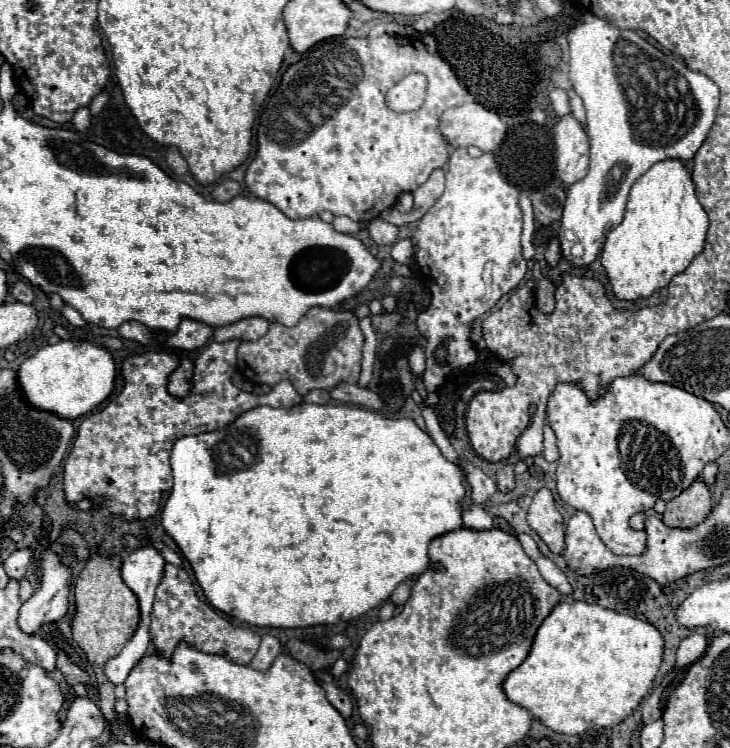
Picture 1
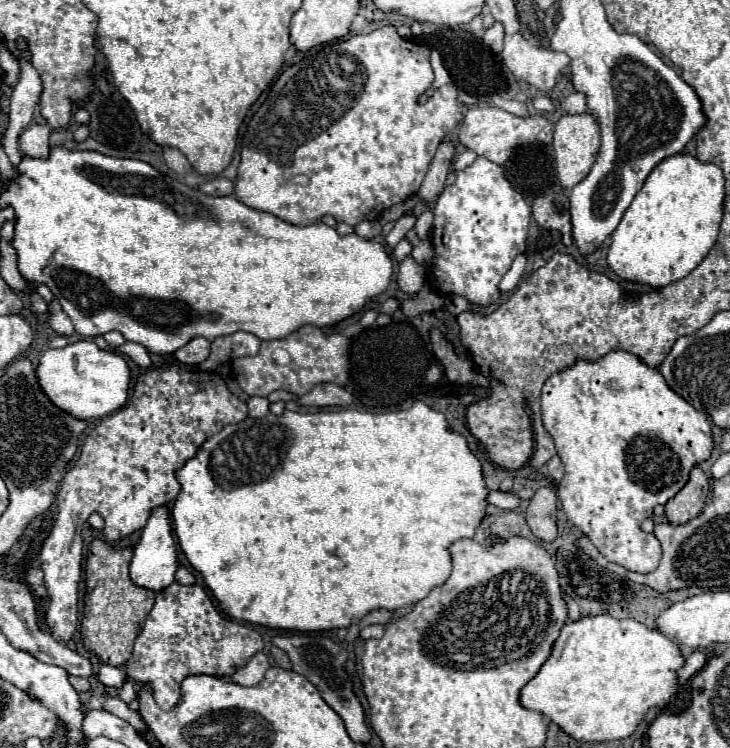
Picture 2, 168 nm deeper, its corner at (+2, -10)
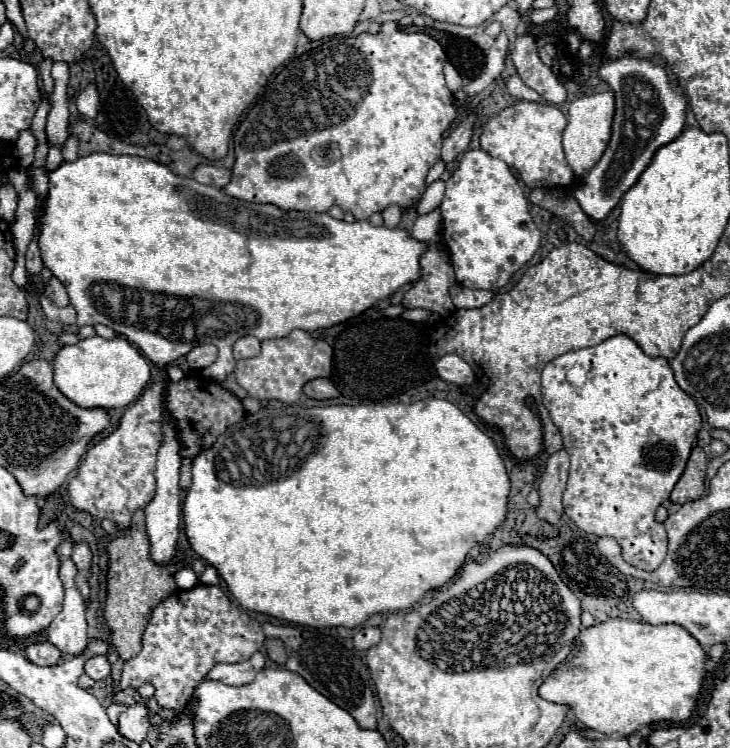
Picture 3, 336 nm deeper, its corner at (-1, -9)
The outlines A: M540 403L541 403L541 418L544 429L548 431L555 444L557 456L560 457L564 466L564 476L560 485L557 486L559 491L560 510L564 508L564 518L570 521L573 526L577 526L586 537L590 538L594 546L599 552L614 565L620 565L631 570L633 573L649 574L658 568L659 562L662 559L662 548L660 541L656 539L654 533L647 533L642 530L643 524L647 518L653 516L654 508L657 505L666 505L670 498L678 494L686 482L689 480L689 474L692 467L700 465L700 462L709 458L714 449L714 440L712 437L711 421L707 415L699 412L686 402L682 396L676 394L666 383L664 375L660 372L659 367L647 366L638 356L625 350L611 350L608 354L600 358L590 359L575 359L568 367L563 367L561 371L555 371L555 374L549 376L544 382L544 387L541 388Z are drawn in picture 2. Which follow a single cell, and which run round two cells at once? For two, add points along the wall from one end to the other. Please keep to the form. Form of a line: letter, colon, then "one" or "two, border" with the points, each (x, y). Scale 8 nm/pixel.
A: one

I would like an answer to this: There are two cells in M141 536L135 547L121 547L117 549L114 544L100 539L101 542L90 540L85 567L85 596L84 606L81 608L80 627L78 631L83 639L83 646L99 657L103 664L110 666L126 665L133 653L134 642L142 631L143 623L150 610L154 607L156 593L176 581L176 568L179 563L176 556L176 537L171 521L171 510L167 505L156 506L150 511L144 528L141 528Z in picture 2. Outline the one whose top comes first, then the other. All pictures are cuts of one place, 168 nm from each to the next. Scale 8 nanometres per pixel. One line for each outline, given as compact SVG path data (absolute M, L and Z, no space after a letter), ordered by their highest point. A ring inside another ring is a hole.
M156 506L152 509L140 533L140 539L133 547L133 557L128 568L130 578L134 581L134 584L158 593L176 581L174 576L176 576L176 568L179 565L176 556L178 543L176 543L171 521L171 510L168 509L168 506Z
M100 539L101 542L92 542L90 540L88 554L86 557L85 567L85 596L84 606L81 608L80 627L78 631L81 633L83 639L83 646L94 655L99 657L103 664L110 666L126 665L128 659L133 653L134 642L142 631L143 623L150 610L154 607L156 592L148 590L143 586L134 584L129 574L129 566L133 557L133 547L125 546L121 549L114 547L114 544Z

